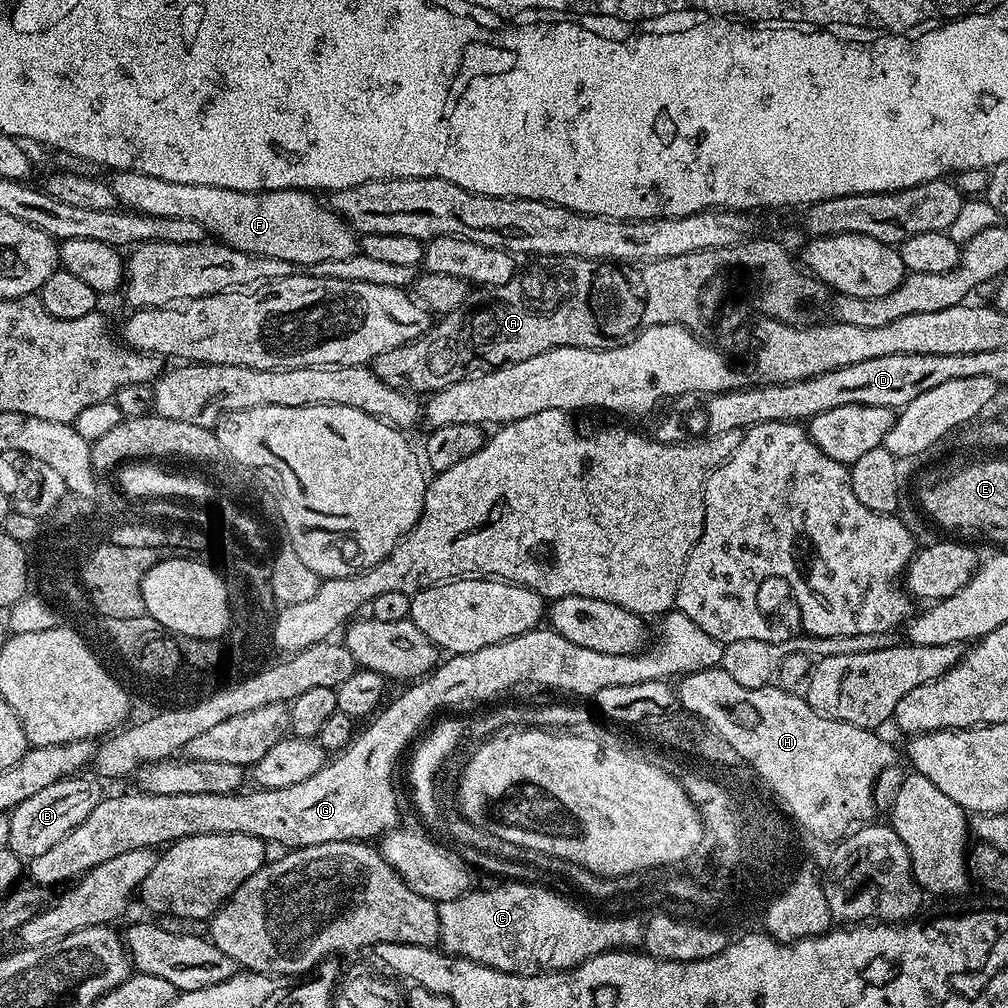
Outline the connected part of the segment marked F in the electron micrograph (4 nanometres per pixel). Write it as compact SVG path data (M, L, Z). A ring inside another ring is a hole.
M141 172L111 173L110 187L116 195L117 205L130 212L141 212L144 216L161 216L162 218L194 218L219 243L229 244L250 254L266 258L286 258L286 262L297 266L327 262L333 258L350 258L358 250L358 236L331 207L319 204L313 193L298 188L287 188L277 192L239 192L210 186L190 186L182 182L166 182L162 178L147 176Z

